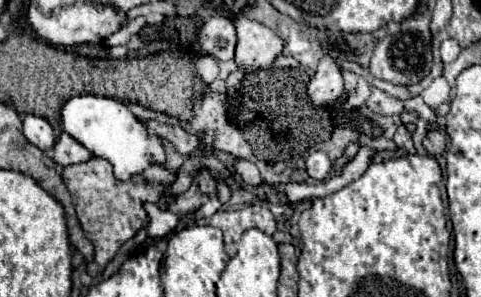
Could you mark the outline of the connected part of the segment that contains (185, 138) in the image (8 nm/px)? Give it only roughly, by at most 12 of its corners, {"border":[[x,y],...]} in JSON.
{"border":[[147,121],[149,133],[169,139],[183,155],[199,149],[199,139],[181,127]]}

